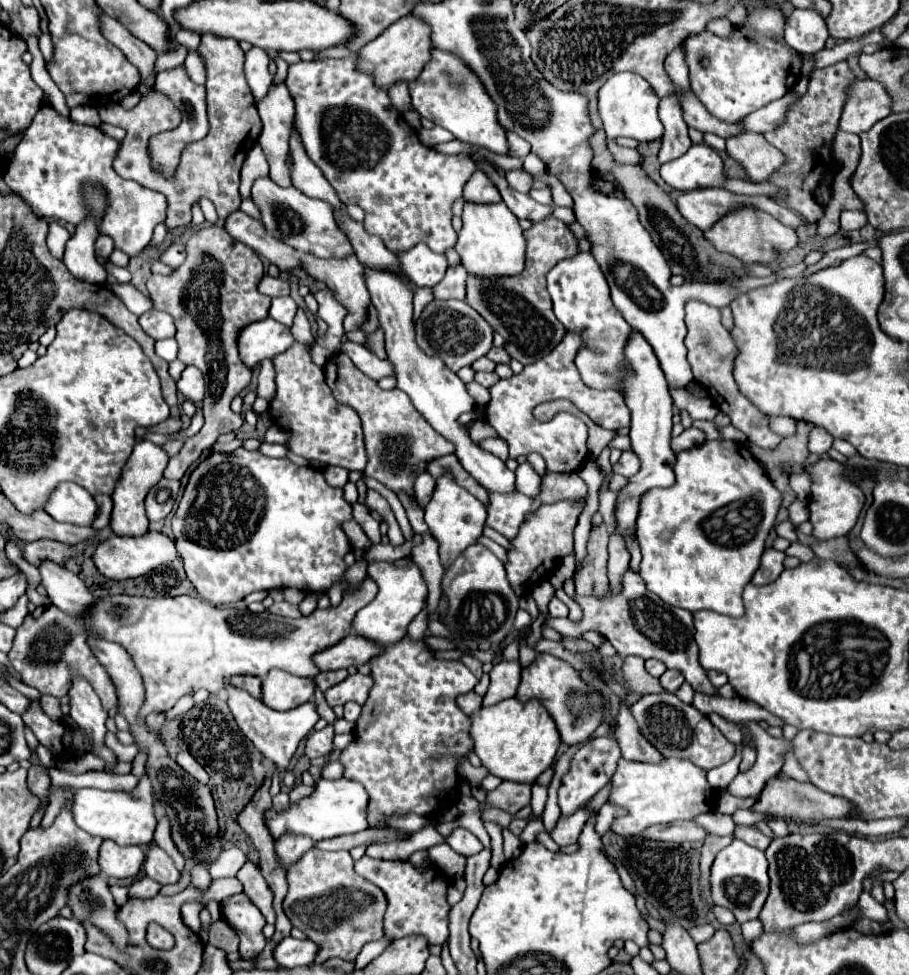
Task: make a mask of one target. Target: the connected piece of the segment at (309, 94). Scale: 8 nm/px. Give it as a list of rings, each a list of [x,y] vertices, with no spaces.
[[[322,59],[300,61],[290,65],[286,87],[296,103],[294,129],[302,139],[306,155],[322,169],[324,177],[334,187],[342,205],[358,205],[366,211],[366,233],[378,235],[388,251],[400,255],[416,243],[426,243],[432,251],[444,253],[456,243],[456,231],[452,229],[452,201],[462,197],[462,187],[476,169],[470,155],[442,155],[424,147],[418,141],[414,129],[392,109],[388,93],[374,87],[372,75],[356,71],[354,59]]]

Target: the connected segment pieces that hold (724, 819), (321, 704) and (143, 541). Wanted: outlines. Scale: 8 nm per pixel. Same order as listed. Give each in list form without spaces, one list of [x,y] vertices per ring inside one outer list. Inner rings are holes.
[[[708,811],[706,815],[698,815],[694,823],[698,823],[698,827],[706,829],[707,832],[720,836],[733,835],[735,830],[731,816],[718,811]]]
[[[318,688],[315,690],[313,701],[320,718],[325,719],[328,724],[332,725],[337,720],[337,717],[333,709],[327,704],[324,694]]]
[[[148,531],[146,535],[142,537],[118,537],[118,535],[112,535],[110,539],[104,539],[94,555],[92,555],[92,561],[94,561],[94,567],[108,579],[114,579],[114,581],[122,581],[122,579],[130,579],[130,577],[140,577],[164,563],[170,563],[174,557],[176,557],[176,547],[174,547],[174,541],[170,541],[164,533],[152,533]]]

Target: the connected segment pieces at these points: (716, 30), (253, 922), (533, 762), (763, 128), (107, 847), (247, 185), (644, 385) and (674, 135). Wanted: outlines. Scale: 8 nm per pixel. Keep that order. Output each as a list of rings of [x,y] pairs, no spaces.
[[[717,19],[710,22],[706,29],[720,37],[730,37],[734,31],[734,25],[729,20]]]
[[[244,893],[220,901],[220,909],[226,923],[240,937],[240,955],[244,959],[258,957],[266,945],[266,937],[262,933],[266,921],[262,919],[262,913],[250,903],[250,899],[246,899]]]
[[[510,697],[496,705],[482,707],[472,715],[470,733],[474,739],[474,753],[480,757],[482,765],[492,775],[518,783],[536,781],[538,775],[552,765],[562,743],[556,723],[552,715],[548,715],[546,707],[542,707],[540,699],[528,699],[522,703],[520,699]]]
[[[786,95],[774,103],[768,103],[766,107],[746,115],[746,119],[740,119],[738,125],[742,127],[744,133],[766,133],[776,129],[780,123],[784,123],[784,115],[786,115],[786,107],[790,103],[794,103],[796,97]]]
[[[104,841],[98,855],[100,871],[108,877],[124,879],[138,875],[144,863],[144,849],[138,845],[118,847],[114,841]]]
[[[256,143],[244,161],[241,169],[241,182],[240,182],[240,195],[242,200],[251,195],[251,188],[254,181],[260,177],[268,176],[269,165],[266,157],[260,147],[259,143]]]
[[[630,331],[630,339],[626,339],[626,367],[632,371],[630,375],[622,377],[620,389],[624,395],[624,403],[632,413],[632,425],[630,425],[630,439],[632,439],[632,451],[640,457],[640,471],[630,477],[630,483],[618,493],[618,529],[616,533],[626,535],[634,525],[638,517],[638,501],[640,495],[646,489],[652,487],[670,487],[674,483],[672,465],[676,459],[676,453],[670,447],[670,429],[672,429],[672,397],[668,391],[668,381],[662,375],[662,369],[658,367],[658,359],[654,359],[654,351],[650,351],[650,343],[638,335],[638,331]]]
[[[672,93],[660,101],[658,113],[660,113],[660,121],[664,125],[664,137],[662,137],[658,161],[666,163],[666,161],[672,161],[672,159],[684,155],[690,149],[692,141],[688,137],[688,125],[684,121],[680,97],[676,93]]]

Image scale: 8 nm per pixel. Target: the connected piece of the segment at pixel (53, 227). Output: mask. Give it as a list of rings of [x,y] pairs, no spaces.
[[[50,221],[48,223],[48,237],[46,237],[46,241],[48,241],[50,251],[54,251],[54,257],[62,259],[64,245],[66,245],[68,239],[70,239],[70,233],[58,221]]]

